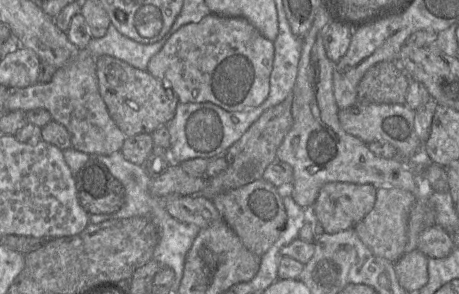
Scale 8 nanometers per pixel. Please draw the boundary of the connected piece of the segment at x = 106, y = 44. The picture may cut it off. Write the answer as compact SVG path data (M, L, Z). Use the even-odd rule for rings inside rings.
M110 23L107 33L101 38L92 37L86 49L95 58L109 55L140 70L147 70L149 60L162 49L167 40L164 36L155 43L142 44L124 36Z

